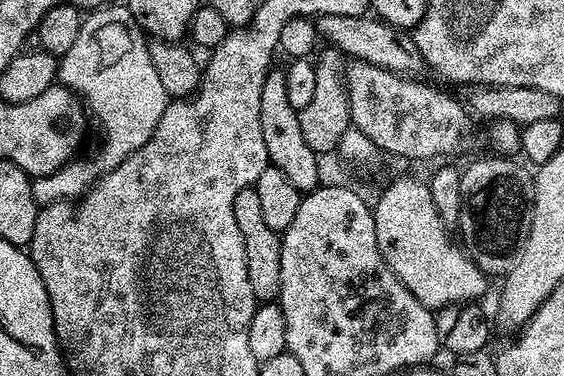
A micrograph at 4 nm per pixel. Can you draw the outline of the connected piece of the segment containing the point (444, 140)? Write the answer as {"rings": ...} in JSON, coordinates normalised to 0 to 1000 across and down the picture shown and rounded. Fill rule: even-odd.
{"rings":[[[628,157],[612,181],[612,234],[619,250],[619,277],[622,279],[622,330],[637,351],[644,354],[658,378],[668,388],[670,404],[690,412],[706,412],[711,423],[768,423],[773,412],[817,412],[839,380],[839,327],[833,298],[826,277],[810,263],[801,263],[789,242],[780,242],[775,231],[766,231],[761,221],[745,221],[748,213],[739,205],[720,205],[704,199],[697,189],[679,184],[672,173],[647,168],[642,157]]]}

